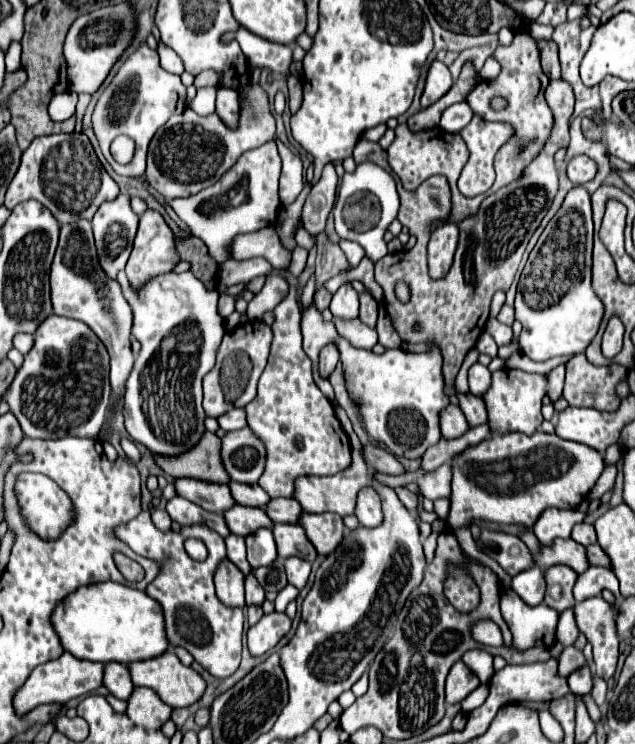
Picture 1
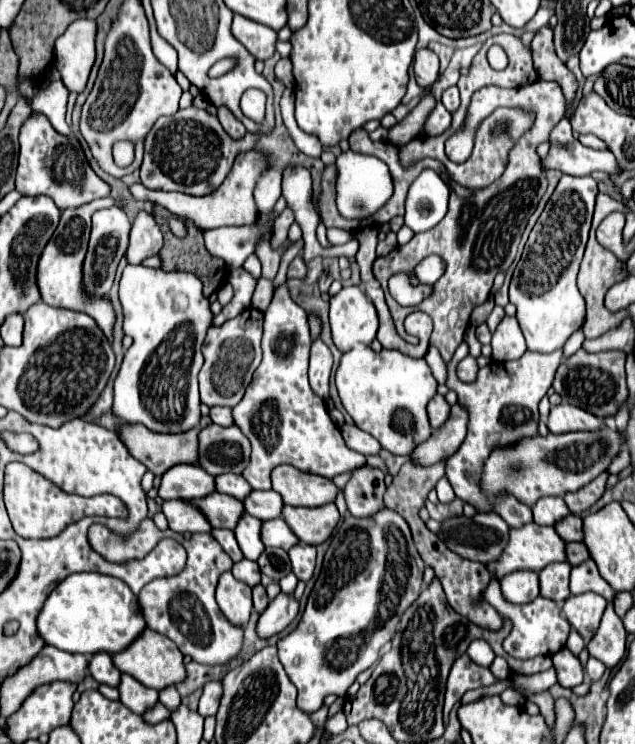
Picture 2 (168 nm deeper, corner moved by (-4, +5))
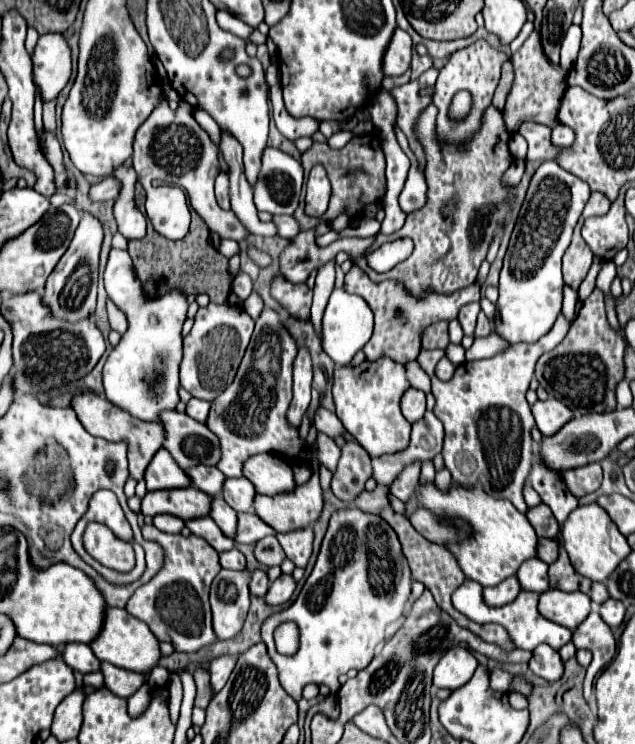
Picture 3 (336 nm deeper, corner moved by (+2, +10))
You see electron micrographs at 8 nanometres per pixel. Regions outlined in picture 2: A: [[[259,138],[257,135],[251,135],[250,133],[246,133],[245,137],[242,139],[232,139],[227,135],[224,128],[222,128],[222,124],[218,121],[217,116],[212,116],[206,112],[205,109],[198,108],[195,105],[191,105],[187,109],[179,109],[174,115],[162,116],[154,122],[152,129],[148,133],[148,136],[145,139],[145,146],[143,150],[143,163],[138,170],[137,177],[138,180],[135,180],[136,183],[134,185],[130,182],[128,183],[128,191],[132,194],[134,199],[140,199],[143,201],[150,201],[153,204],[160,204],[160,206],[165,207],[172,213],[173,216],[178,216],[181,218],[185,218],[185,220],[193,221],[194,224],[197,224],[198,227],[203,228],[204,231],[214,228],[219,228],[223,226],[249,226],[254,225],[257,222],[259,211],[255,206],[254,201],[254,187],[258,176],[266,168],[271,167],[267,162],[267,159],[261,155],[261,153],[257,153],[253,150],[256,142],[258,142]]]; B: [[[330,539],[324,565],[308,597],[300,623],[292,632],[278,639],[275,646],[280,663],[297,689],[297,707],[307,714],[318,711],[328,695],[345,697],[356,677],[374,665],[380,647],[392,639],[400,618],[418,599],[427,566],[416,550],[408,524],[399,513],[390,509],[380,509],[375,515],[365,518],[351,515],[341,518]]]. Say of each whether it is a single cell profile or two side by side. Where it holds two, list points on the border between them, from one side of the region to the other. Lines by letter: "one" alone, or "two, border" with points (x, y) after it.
A: two, border (252, 150), (240, 152), (235, 157), (221, 183), (208, 195), (151, 189), (137, 180)
B: one

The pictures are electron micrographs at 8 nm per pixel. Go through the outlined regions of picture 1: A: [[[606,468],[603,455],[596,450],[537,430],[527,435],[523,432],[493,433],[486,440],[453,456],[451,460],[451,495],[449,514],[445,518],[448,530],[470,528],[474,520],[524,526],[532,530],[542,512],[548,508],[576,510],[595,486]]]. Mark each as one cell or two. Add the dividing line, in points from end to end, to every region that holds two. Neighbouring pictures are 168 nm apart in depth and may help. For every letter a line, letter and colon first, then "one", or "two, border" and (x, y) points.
A: one

